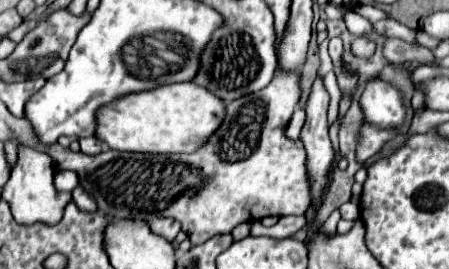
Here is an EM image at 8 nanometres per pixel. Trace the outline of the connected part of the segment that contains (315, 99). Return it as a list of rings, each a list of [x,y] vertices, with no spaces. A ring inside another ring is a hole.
[[[318,75],[308,103],[306,103],[306,123],[302,127],[302,143],[308,153],[308,173],[312,179],[312,201],[316,201],[326,185],[326,171],[332,163],[334,151],[332,143],[328,137],[328,121],[326,121],[326,111],[328,111],[330,95],[324,87],[324,77]]]

